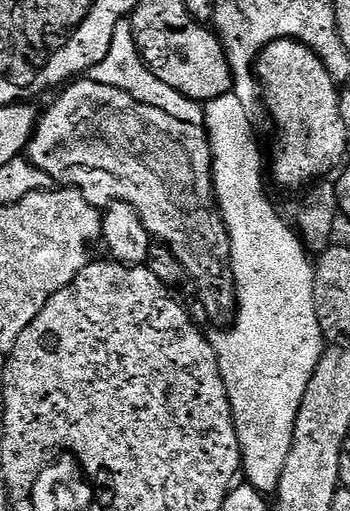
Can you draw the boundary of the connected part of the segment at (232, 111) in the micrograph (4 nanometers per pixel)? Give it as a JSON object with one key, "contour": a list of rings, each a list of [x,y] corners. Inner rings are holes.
{"contour":[[[128,22],[117,26],[110,42],[110,50],[106,50],[106,58],[102,58],[102,62],[98,62],[98,66],[90,69],[86,76],[99,84],[114,86],[146,106],[166,110],[166,114],[170,114],[170,118],[178,118],[178,122],[190,122],[190,126],[203,128],[208,137],[208,145],[212,147],[216,198],[230,234],[238,305],[231,327],[220,330],[217,336],[211,337],[212,348],[218,358],[226,394],[230,398],[232,417],[236,423],[243,479],[262,493],[275,494],[280,485],[282,470],[286,470],[286,458],[290,458],[298,410],[302,406],[306,386],[310,386],[316,363],[326,351],[326,341],[318,326],[316,269],[310,253],[304,247],[297,229],[289,221],[288,225],[276,213],[276,208],[264,189],[266,156],[265,153],[264,156],[260,153],[260,144],[256,141],[257,125],[250,118],[250,114],[246,114],[246,106],[242,106],[242,102],[233,92],[227,92],[203,104],[201,101],[186,98],[186,94],[178,94],[174,86],[166,86],[166,82],[159,80],[149,70],[138,43],[137,33],[132,31],[131,23]]]}

